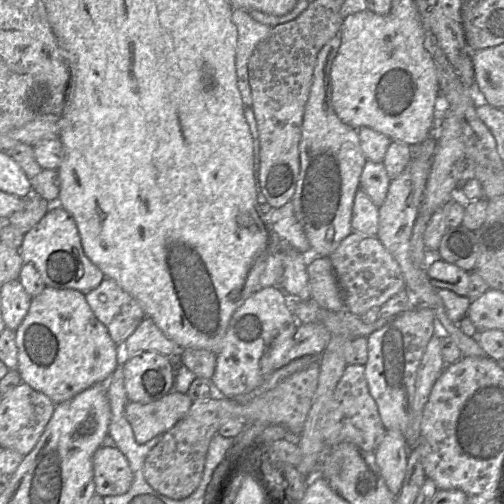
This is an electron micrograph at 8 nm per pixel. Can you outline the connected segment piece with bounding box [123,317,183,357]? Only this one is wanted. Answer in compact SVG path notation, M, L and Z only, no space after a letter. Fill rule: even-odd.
M145 317L135 331L124 343L124 357L132 357L141 352L158 352L168 357L180 354L181 349L174 341L168 338L154 323Z

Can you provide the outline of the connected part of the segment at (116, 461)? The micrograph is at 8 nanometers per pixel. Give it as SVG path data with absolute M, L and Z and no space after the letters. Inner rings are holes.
M100 446L93 454L95 493L104 496L125 494L133 482L133 472L118 448Z

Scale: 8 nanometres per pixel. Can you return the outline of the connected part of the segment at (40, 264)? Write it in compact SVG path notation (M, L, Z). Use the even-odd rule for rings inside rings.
M52 204L47 214L25 233L20 255L24 263L35 267L48 287L73 289L85 295L106 278L85 255L73 217L58 204Z

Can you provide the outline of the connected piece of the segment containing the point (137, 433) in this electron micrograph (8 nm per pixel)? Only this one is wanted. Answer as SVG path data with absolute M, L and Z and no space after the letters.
M171 391L151 403L128 401L125 406L125 416L132 427L136 442L144 444L173 428L185 417L192 403L187 393Z

